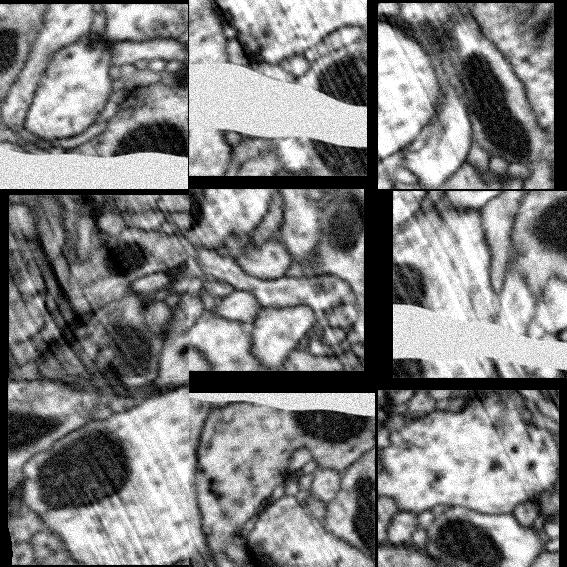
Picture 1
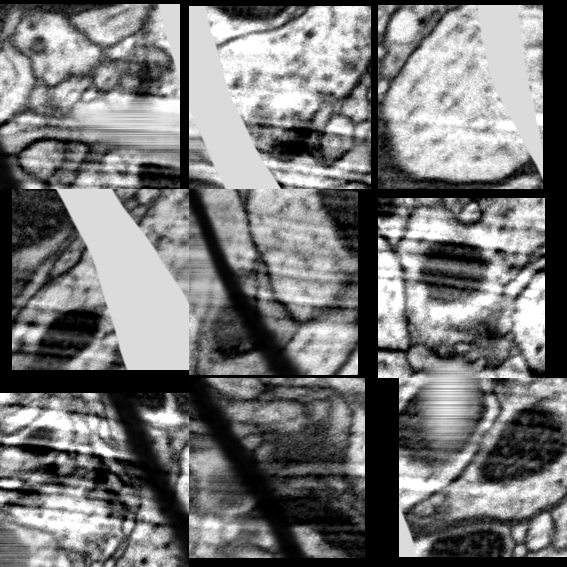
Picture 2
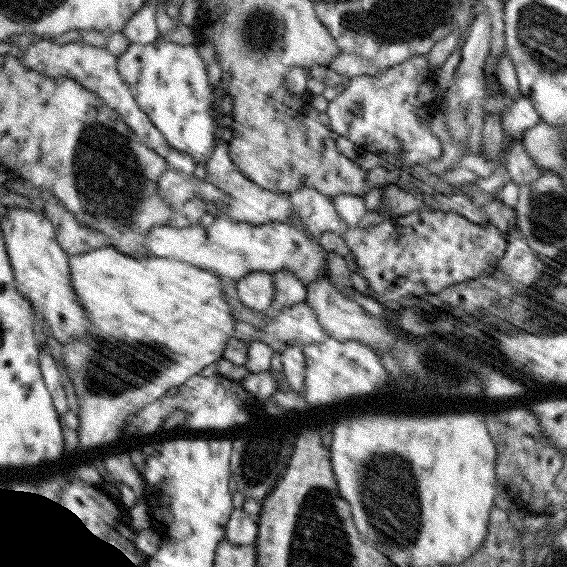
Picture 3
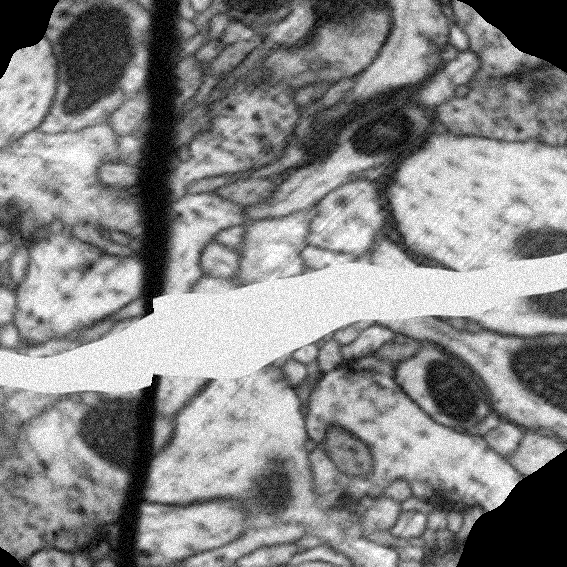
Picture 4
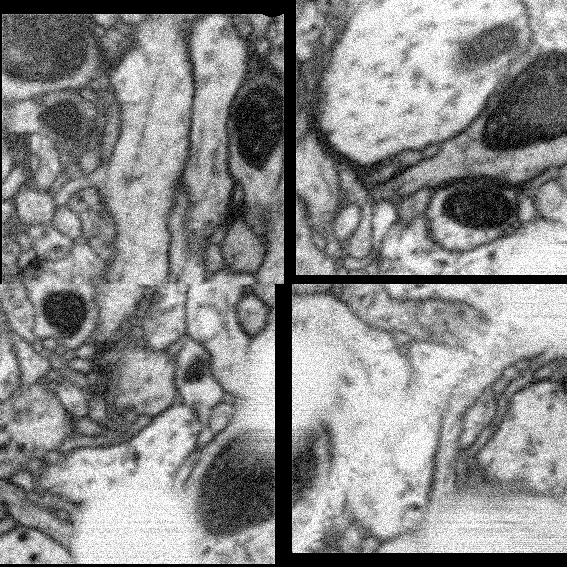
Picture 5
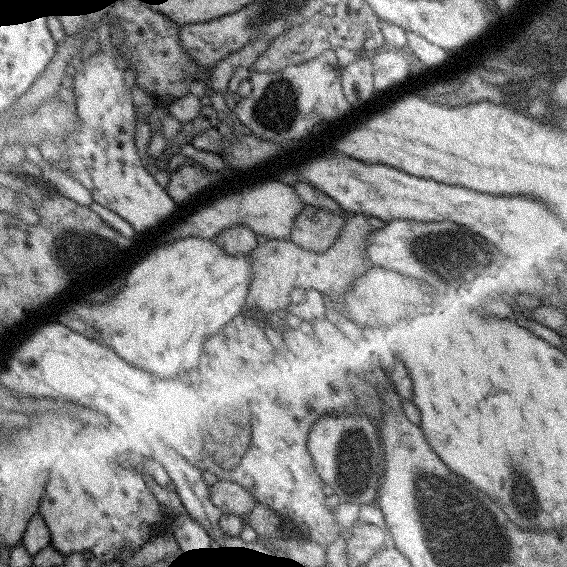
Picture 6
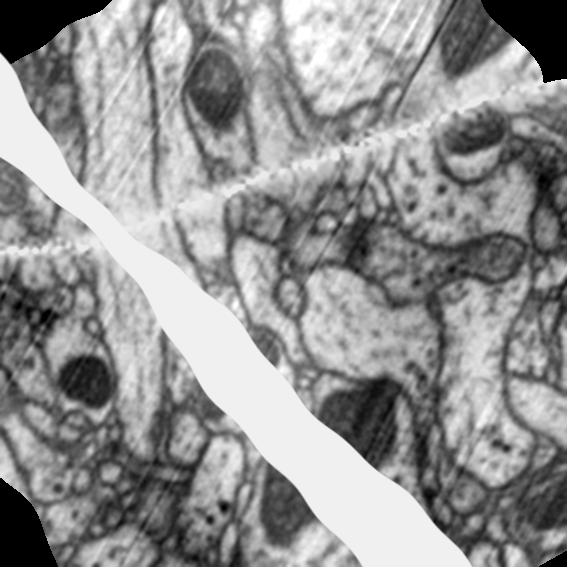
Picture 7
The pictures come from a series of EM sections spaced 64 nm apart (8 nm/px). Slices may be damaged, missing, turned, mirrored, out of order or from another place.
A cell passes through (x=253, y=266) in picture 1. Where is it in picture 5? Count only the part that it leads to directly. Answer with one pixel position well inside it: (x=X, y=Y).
(x=252, y=313)

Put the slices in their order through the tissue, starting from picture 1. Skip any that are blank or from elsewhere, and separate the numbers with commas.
1, 2, 3, 4, 5, 6, 7

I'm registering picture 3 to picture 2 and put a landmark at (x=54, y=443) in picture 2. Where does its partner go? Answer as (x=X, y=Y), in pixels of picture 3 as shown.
(x=455, y=128)

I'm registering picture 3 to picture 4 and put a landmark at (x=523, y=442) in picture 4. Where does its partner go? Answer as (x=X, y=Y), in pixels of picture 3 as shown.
(x=243, y=551)

